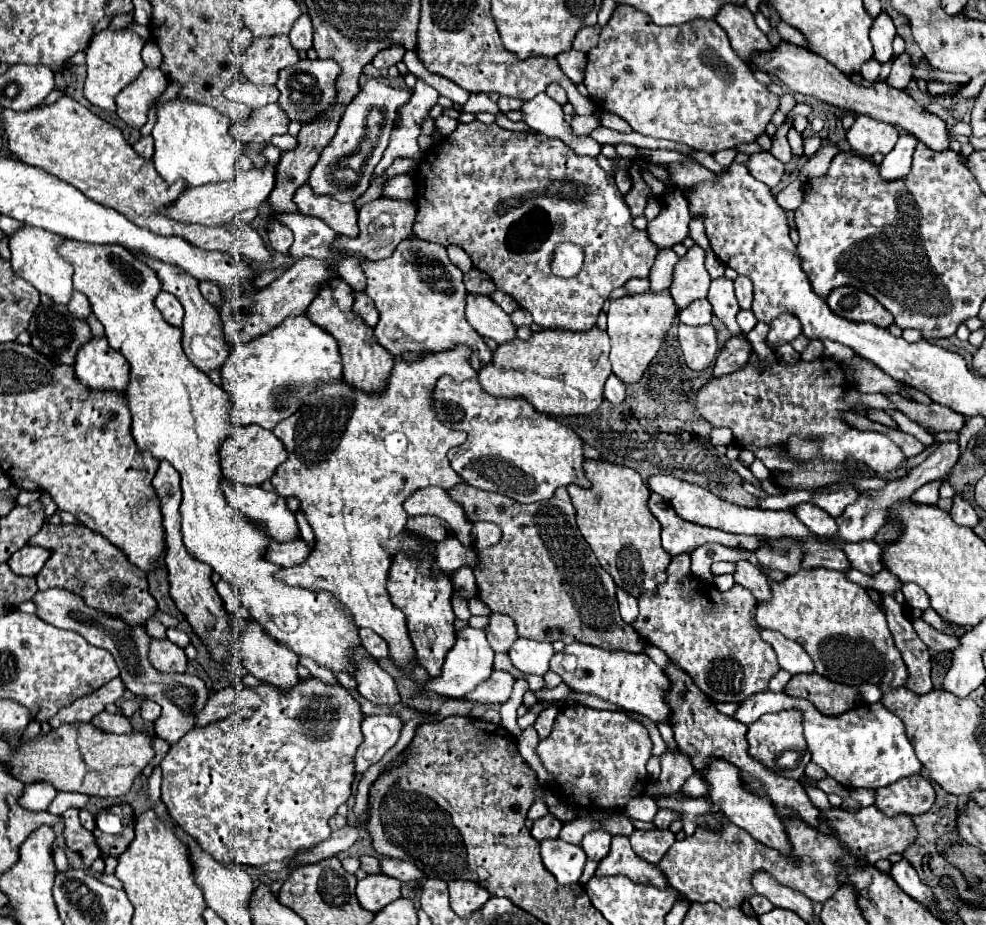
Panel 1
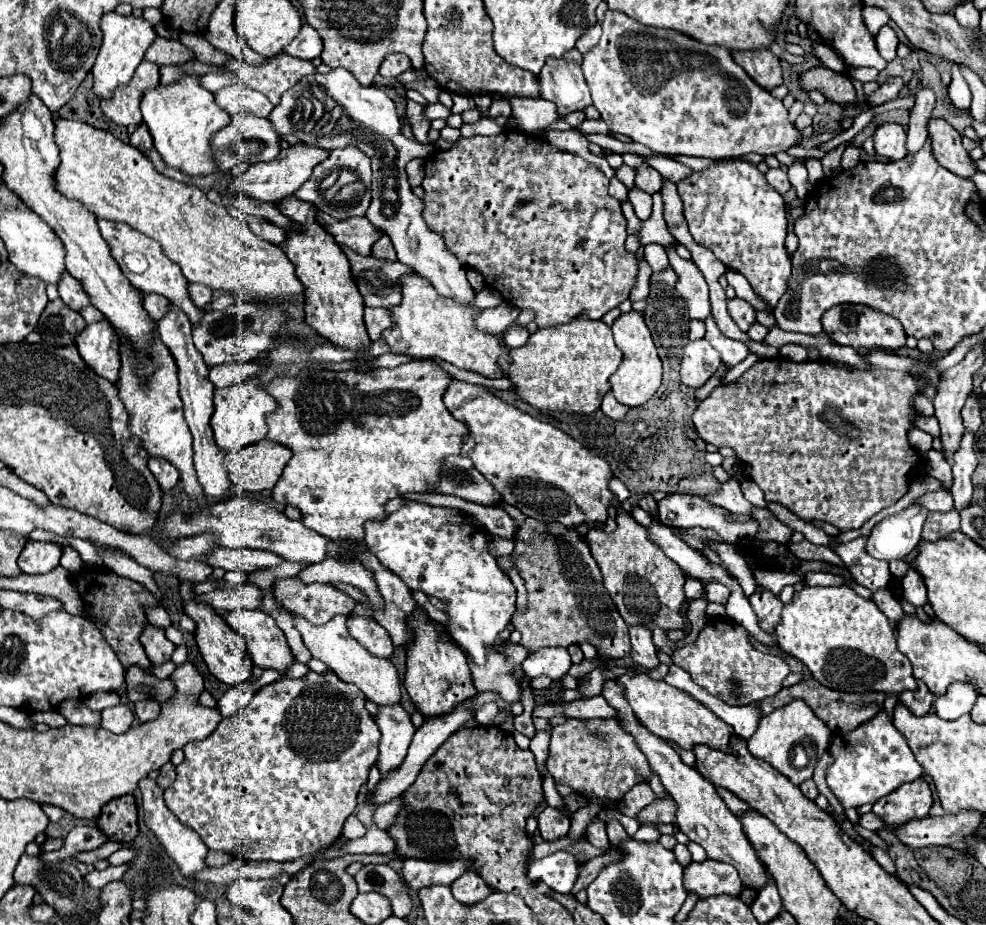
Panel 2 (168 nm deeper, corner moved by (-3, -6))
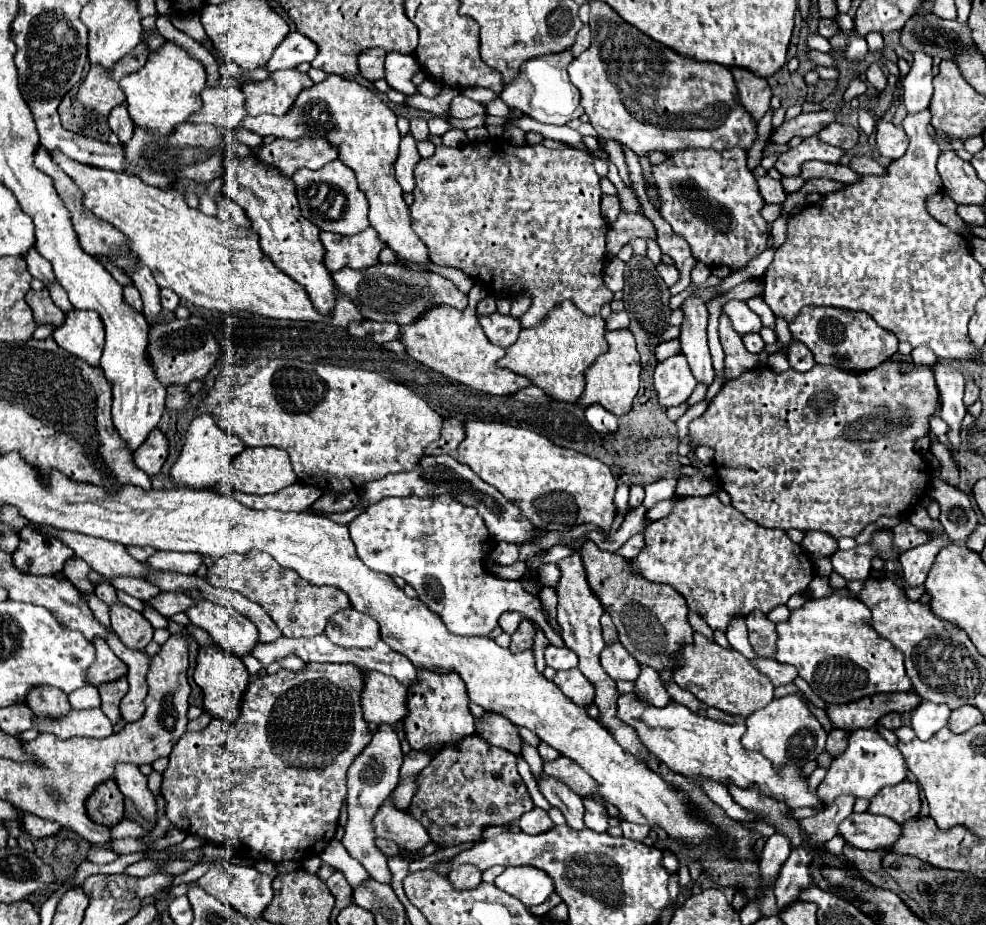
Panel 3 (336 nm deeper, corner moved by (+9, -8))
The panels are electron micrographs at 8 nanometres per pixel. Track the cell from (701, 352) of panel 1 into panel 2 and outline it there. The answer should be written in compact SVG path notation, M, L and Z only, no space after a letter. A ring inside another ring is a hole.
M688 341L684 347L680 379L688 387L702 387L720 365L720 353L706 341Z

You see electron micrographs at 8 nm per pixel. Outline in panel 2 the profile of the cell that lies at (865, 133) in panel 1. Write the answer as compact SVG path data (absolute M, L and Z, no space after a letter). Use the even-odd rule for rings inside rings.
M884 123L880 125L874 135L874 149L878 155L890 159L890 161L898 161L906 157L906 131L902 129L902 125L898 123Z

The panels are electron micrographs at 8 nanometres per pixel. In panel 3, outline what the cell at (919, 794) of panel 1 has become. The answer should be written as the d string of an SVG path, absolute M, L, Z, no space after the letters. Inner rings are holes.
M902 781L892 787L884 787L876 797L870 799L868 813L890 817L896 823L904 823L920 813L918 785Z

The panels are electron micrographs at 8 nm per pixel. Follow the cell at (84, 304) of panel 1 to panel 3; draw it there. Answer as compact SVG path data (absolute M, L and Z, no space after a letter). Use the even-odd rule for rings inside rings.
M28 249L28 253L24 255L24 261L28 265L28 271L32 273L32 277L38 277L46 283L46 287L50 285L50 281L54 279L54 271L50 261L44 261L44 257L40 257L40 253L36 253L36 249Z

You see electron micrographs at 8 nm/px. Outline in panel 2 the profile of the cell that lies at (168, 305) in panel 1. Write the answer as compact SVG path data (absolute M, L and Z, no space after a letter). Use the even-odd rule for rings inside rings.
M148 293L144 299L144 309L148 311L148 315L152 319L160 321L168 313L168 299L164 299L162 295L156 295L156 293Z

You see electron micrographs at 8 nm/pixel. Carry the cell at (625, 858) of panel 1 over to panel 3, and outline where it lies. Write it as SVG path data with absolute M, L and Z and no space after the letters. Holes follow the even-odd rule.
M582 797L586 813L584 813L584 823L588 829L604 833L608 829L608 811L602 803L590 799L590 797Z

